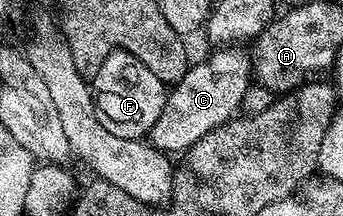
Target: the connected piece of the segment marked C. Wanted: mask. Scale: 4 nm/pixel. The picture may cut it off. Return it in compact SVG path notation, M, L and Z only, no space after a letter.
M237 45L222 46L214 50L214 55L206 57L202 63L194 62L189 71L172 84L165 97L165 108L159 113L159 121L149 131L147 142L150 147L166 153L184 153L195 145L211 129L228 123L241 111L243 93L253 79L253 60L248 50L240 51Z

